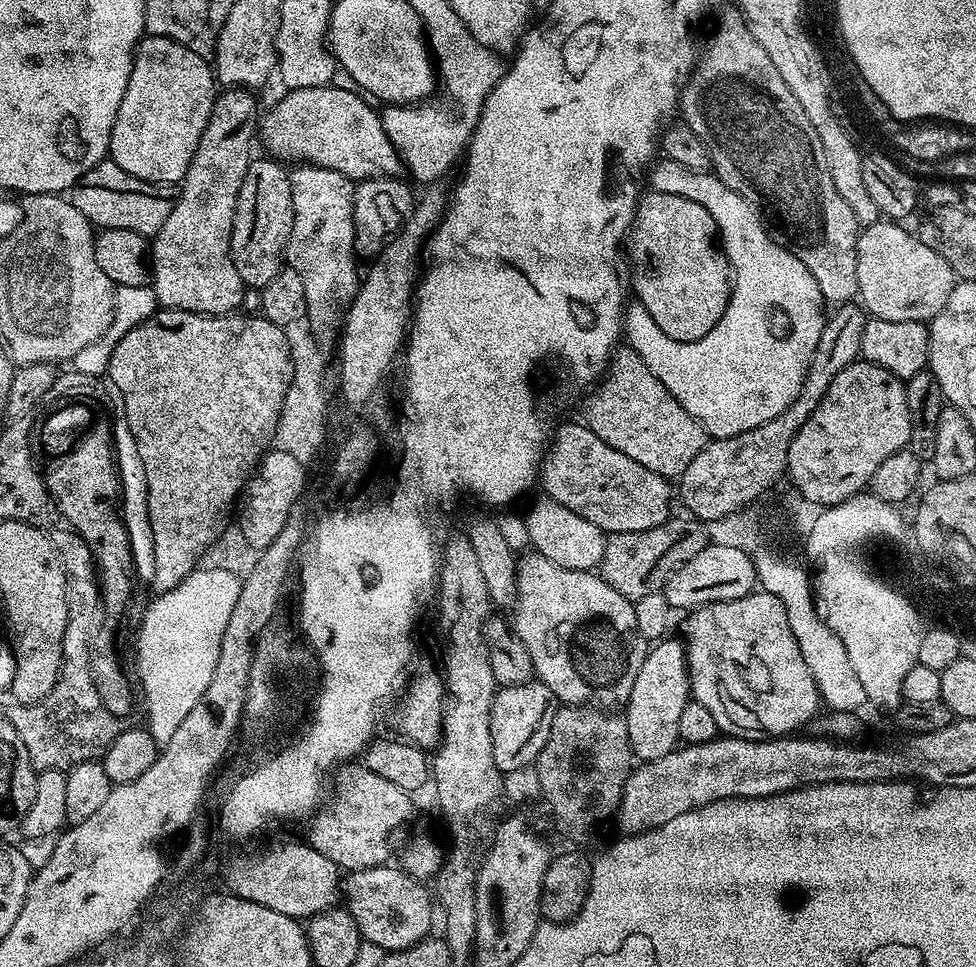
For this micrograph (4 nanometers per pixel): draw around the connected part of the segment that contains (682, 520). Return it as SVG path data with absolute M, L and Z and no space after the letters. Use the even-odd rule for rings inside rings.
M687 514L673 515L662 526L637 532L617 532L604 541L604 557L598 572L604 580L630 601L646 598L646 594L661 591L669 578L690 558L702 554L710 543L709 525Z

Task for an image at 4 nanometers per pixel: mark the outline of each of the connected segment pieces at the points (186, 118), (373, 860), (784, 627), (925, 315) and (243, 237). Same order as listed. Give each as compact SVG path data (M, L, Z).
M145 35L136 46L130 82L126 82L126 94L122 94L122 106L118 106L118 118L114 118L114 130L108 147L110 159L122 166L126 174L148 184L179 185L194 158L194 150L198 150L202 130L206 130L217 95L218 81L214 68L205 57L194 54L194 50L165 36Z
M360 762L345 763L335 776L336 797L307 821L307 844L345 873L389 863L392 835L411 818L413 797Z
M753 590L748 596L730 602L708 604L689 611L682 632L683 628L691 699L702 702L702 706L710 710L723 735L740 736L744 740L758 740L762 734L768 738L783 738L803 729L800 728L803 724L811 725L815 721L822 708L820 691L790 630L786 606L782 606L774 594Z
M877 222L869 224L856 237L856 261L858 262L859 303L869 317L890 322L931 321L932 317L946 306L946 298L950 298L950 290L958 283L942 254L934 254L926 242L920 240L915 231L907 232L900 222Z
M275 158L263 159L253 159L246 170L246 178L242 178L232 227L232 261L248 290L261 290L281 270L285 263L284 247L294 226L289 169Z

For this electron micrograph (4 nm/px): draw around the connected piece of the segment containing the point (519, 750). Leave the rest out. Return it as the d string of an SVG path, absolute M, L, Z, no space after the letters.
M533 678L518 686L500 688L497 691L490 710L490 733L494 748L494 762L500 772L505 774L535 765L542 746L546 746L546 738L550 738L550 726L554 722L557 707L556 695L552 693L550 686L546 686L538 678Z

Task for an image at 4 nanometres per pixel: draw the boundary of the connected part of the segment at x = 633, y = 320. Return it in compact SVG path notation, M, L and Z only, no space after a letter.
M664 158L651 169L650 180L651 176L651 191L693 199L713 215L719 228L719 243L731 264L731 296L725 313L714 328L705 337L685 344L668 338L651 320L646 306L639 302L629 303L624 309L623 339L627 347L633 348L638 358L650 366L650 374L654 374L654 378L658 378L658 382L662 382L662 386L666 386L666 390L674 394L674 398L678 398L684 409L704 427L709 437L721 440L746 434L746 430L754 430L762 426L762 422L778 418L778 414L798 398L814 350L818 350L818 338L822 338L826 319L824 295L818 290L818 282L814 282L814 274L810 274L800 259L776 239L752 204L746 202L742 194L730 190L730 186L711 171L686 170L686 166Z

